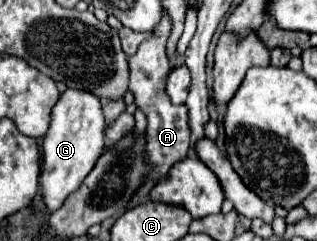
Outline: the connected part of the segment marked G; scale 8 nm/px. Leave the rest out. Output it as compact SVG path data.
M68 87L52 109L52 123L42 143L44 169L40 175L40 185L44 189L44 203L50 211L56 211L64 199L82 185L84 177L102 155L104 143L104 113L100 97L84 89Z

